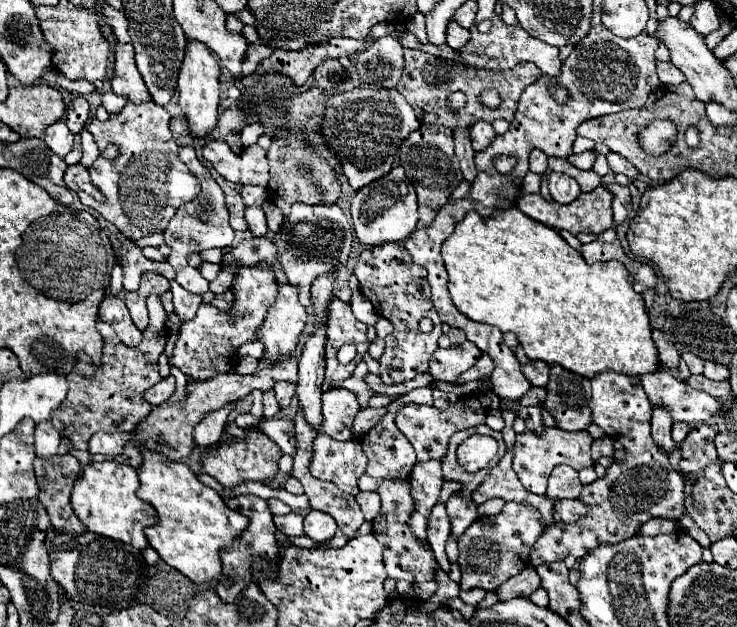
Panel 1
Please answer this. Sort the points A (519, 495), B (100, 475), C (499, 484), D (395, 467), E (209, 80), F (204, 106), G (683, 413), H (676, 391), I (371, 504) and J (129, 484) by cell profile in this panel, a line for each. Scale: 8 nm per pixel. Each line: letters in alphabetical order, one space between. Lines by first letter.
A C
B J
D
E F
G H
I

